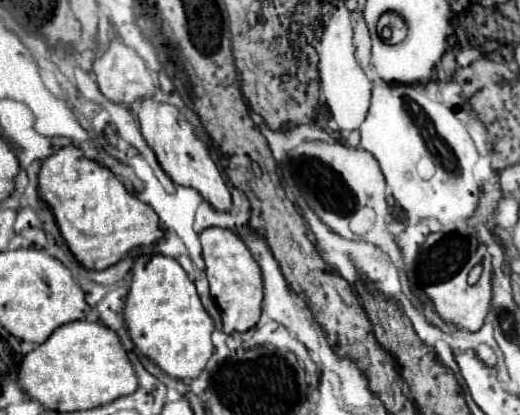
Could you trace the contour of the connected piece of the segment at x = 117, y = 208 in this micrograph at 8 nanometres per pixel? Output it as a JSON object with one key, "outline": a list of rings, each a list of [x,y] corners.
{"outline":[[[65,146],[43,162],[39,194],[51,206],[69,250],[89,270],[105,270],[123,260],[133,248],[163,238],[153,208],[131,194],[109,168],[85,158],[77,146]]]}

